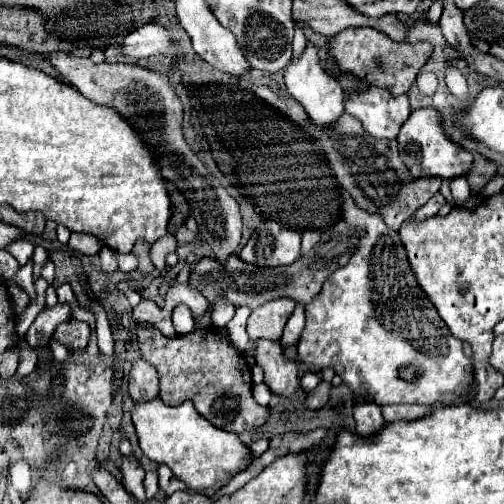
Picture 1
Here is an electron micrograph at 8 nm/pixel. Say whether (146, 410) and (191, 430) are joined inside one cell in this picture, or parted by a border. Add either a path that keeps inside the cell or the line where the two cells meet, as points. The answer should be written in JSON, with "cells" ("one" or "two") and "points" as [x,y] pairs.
{"cells":"one","points":[[176,425]]}

